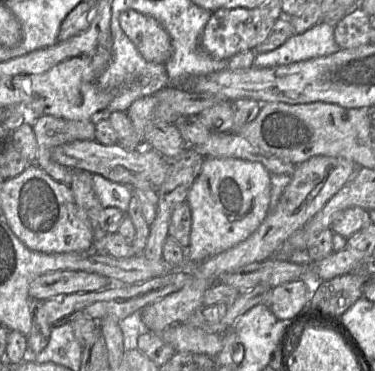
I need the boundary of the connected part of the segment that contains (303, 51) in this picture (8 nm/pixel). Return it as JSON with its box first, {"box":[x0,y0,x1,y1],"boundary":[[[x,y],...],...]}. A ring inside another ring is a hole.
{"box":[253,22,340,68],"boundary":[[[320,22],[302,34],[293,34],[275,50],[256,53],[253,66],[270,68],[334,54],[340,50],[334,39],[334,27]]]}

